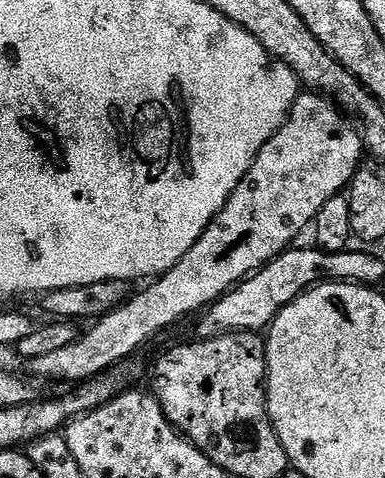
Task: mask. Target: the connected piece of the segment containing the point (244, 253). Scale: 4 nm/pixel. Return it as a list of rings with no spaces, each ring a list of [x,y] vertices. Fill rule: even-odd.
[[[315,92],[300,93],[294,100],[292,111],[282,124],[282,128],[278,128],[276,135],[258,152],[250,172],[246,172],[238,188],[234,188],[230,200],[226,200],[218,216],[214,216],[214,220],[202,232],[194,248],[190,248],[190,252],[186,252],[186,256],[182,256],[182,260],[178,260],[174,268],[149,281],[145,285],[148,287],[141,294],[133,293],[123,306],[102,315],[93,325],[96,327],[86,331],[85,334],[83,331],[74,344],[66,348],[58,348],[58,352],[50,352],[50,356],[31,359],[30,366],[33,370],[31,373],[37,379],[61,378],[64,382],[72,382],[71,384],[87,382],[90,378],[105,374],[113,366],[129,361],[151,338],[158,337],[163,330],[170,329],[175,322],[207,310],[232,287],[240,285],[245,278],[249,278],[251,274],[273,262],[283,250],[289,249],[295,243],[292,241],[307,226],[309,229],[315,223],[322,204],[326,204],[326,200],[330,200],[335,194],[344,194],[347,191],[352,184],[353,176],[362,166],[360,157],[365,157],[365,154],[366,147],[361,131],[345,117],[331,98],[325,98],[323,94]]]

